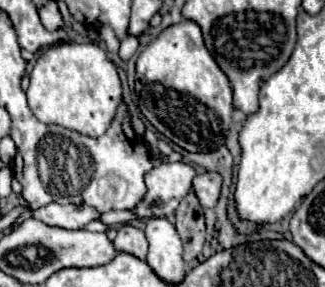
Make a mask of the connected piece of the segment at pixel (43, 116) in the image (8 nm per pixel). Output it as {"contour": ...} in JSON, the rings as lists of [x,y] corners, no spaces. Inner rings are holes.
{"contour":[[[59,44],[39,56],[31,72],[27,100],[33,114],[43,124],[59,124],[97,138],[113,124],[121,104],[121,80],[115,64],[107,56],[107,50],[97,44]]]}

